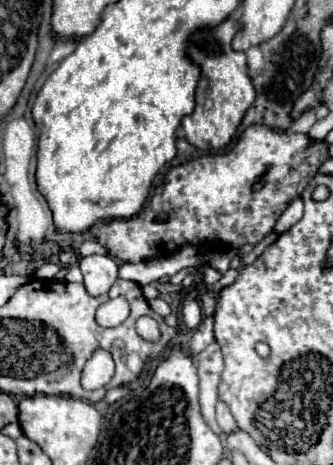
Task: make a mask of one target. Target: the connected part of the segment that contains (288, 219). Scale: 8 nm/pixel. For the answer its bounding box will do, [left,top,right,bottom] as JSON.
[275,197,304,234]

